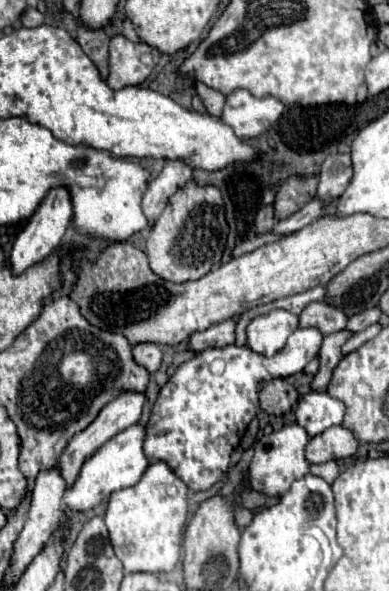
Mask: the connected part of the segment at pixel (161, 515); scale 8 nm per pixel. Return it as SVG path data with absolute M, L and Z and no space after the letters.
M154 462L152 466L148 466L136 486L112 492L106 510L106 526L110 532L112 548L118 560L124 564L124 574L172 572L180 560L186 518L188 488L164 462Z

